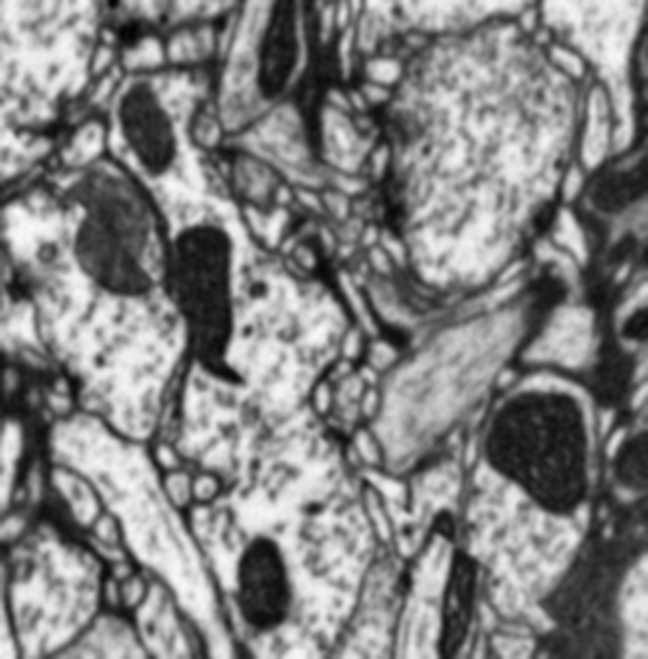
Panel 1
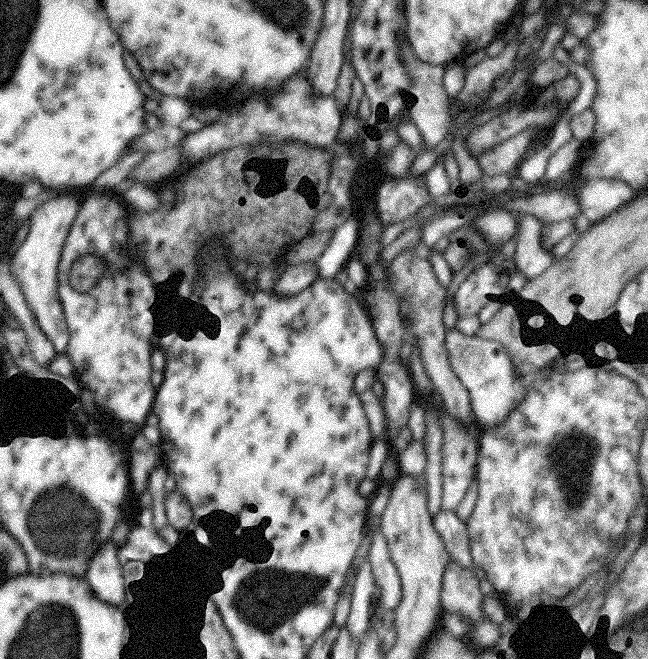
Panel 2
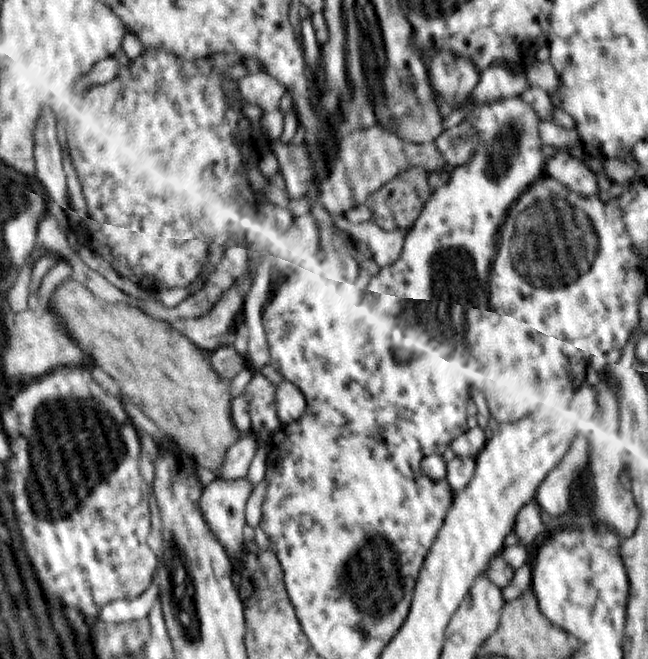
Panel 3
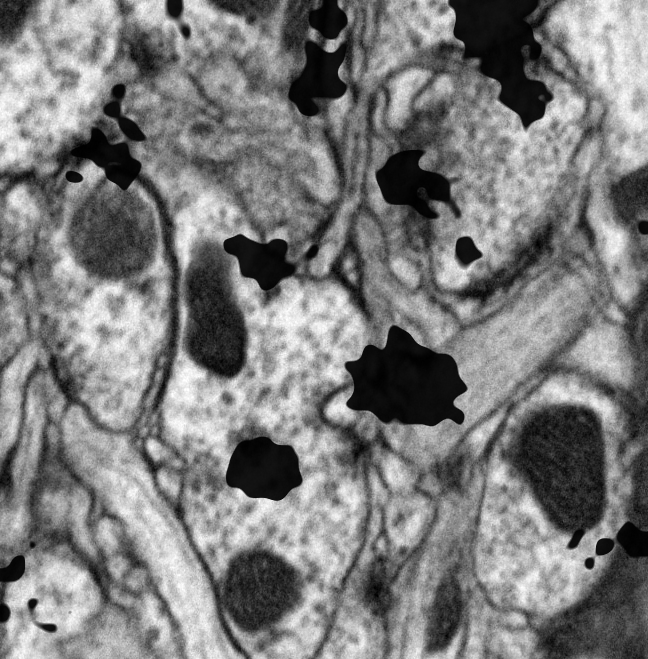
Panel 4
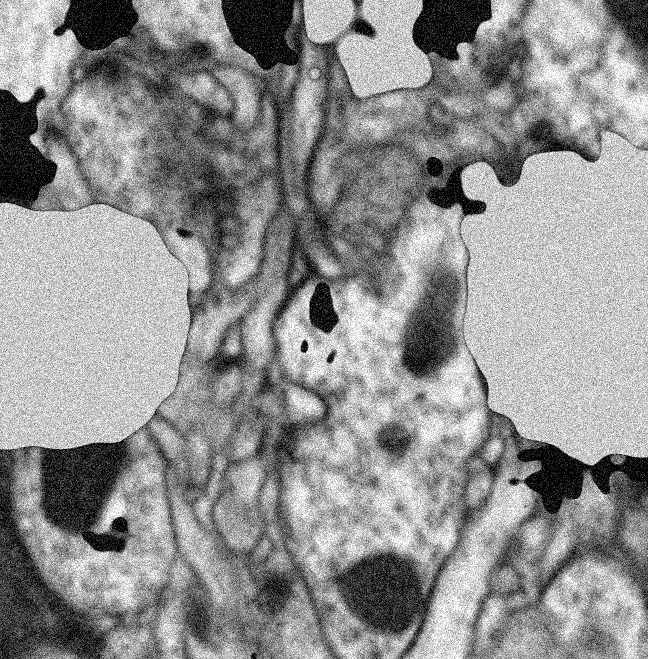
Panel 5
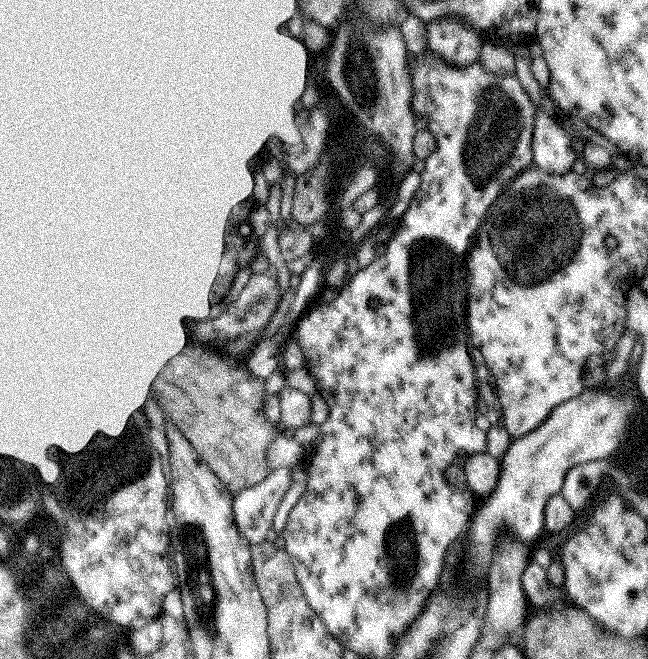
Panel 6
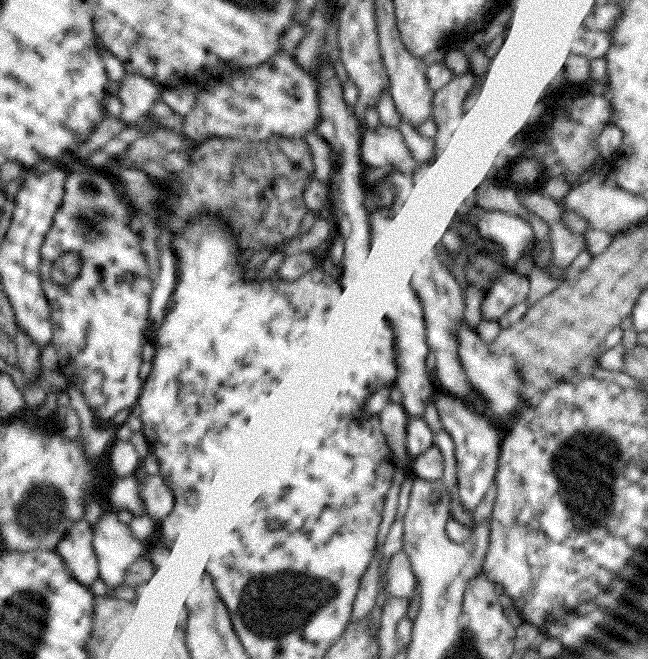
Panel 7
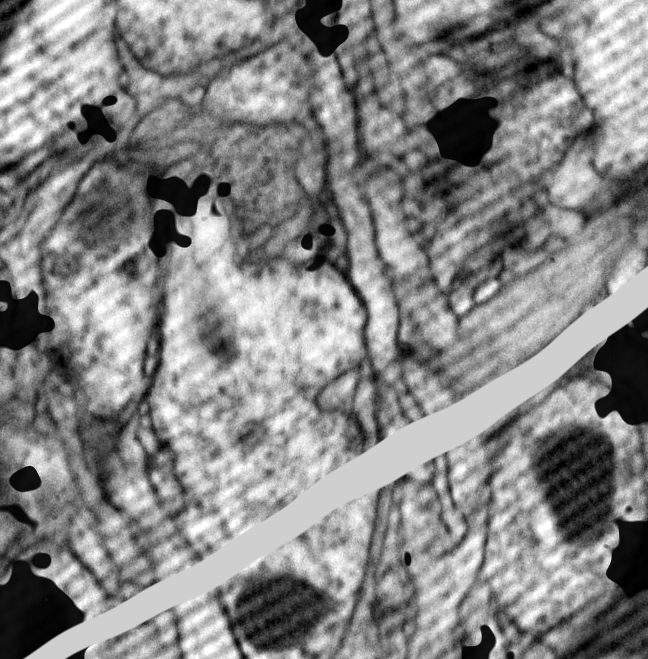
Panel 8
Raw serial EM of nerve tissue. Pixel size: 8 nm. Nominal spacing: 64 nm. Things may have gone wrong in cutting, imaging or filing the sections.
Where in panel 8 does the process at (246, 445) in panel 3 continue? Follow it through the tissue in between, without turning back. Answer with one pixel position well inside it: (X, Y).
(442, 583)

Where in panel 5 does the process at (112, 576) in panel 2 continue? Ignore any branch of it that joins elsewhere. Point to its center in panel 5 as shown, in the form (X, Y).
(562, 542)

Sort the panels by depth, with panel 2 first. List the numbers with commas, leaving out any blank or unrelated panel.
2, 7, 8, 5, 4, 3, 1, 6

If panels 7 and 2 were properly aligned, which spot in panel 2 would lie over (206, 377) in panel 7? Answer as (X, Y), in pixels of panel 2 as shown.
(225, 388)

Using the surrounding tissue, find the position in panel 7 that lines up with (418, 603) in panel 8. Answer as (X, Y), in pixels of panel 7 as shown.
(423, 591)

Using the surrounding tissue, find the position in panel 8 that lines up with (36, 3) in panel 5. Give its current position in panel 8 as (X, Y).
(609, 0)

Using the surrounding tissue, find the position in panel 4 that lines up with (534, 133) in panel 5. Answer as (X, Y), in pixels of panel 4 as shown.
(113, 133)

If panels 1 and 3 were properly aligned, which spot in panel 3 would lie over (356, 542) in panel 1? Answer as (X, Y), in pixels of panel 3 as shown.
(284, 524)

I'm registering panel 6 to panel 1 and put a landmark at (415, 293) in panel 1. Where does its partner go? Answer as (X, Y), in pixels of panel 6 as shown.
(220, 304)

